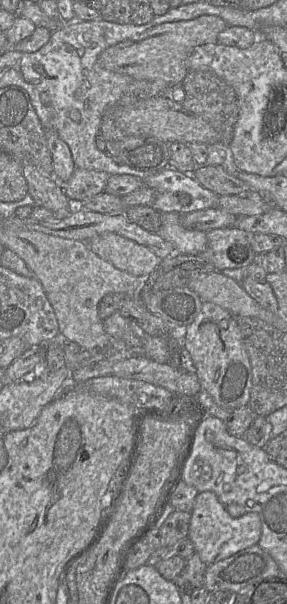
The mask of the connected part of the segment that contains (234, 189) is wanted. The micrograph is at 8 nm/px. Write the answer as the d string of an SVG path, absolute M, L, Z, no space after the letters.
M202 165L194 172L194 178L206 189L218 196L236 195L249 190L247 185L228 172L223 165Z

